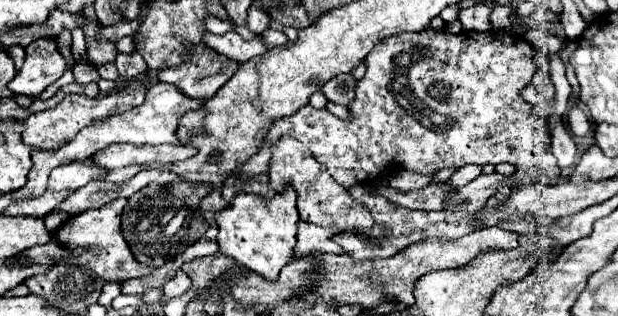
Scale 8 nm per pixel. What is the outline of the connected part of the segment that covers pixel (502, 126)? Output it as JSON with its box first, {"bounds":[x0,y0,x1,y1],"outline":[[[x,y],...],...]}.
{"bounds":[235,28,559,188],"outline":[[[423,28],[411,34],[395,34],[383,38],[375,44],[375,50],[365,58],[367,72],[357,82],[355,100],[349,106],[353,120],[341,120],[327,110],[315,110],[313,106],[303,106],[293,116],[279,118],[273,122],[269,134],[265,136],[259,154],[245,162],[235,174],[243,178],[255,174],[267,174],[271,158],[271,142],[283,134],[297,134],[313,158],[325,164],[329,174],[345,188],[351,184],[367,184],[381,178],[383,170],[391,164],[399,164],[407,170],[431,174],[441,168],[461,168],[467,164],[499,164],[509,162],[517,168],[517,180],[541,182],[545,176],[557,176],[559,166],[551,154],[551,132],[539,116],[533,114],[531,106],[521,98],[521,90],[529,84],[537,70],[537,50],[533,44],[507,34],[503,30],[491,32],[463,32],[449,34],[445,30]]]}

